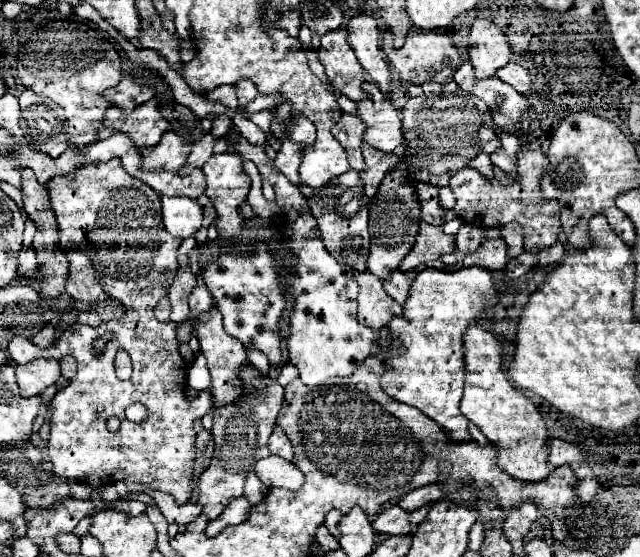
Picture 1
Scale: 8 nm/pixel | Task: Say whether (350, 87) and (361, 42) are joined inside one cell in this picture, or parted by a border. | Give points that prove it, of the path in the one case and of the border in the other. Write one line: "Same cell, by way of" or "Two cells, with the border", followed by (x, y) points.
Two cells, with the border (344, 27), (348, 31), (348, 43), (352, 46), (360, 65), (365, 69), (367, 77)

